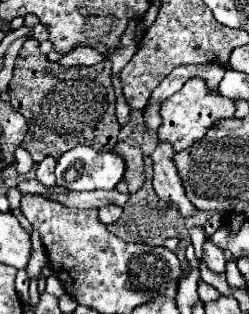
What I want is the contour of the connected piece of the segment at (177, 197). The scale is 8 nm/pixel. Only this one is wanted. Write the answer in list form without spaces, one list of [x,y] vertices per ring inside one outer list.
[[[160,143],[156,147],[156,151],[152,153],[154,189],[156,189],[160,199],[172,203],[178,209],[182,219],[190,219],[190,217],[194,217],[198,213],[198,209],[184,195],[184,187],[182,187],[182,181],[180,181],[180,177],[176,173],[172,157],[174,157],[174,149],[172,149],[170,143]]]

